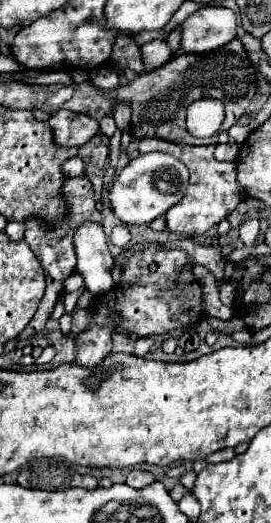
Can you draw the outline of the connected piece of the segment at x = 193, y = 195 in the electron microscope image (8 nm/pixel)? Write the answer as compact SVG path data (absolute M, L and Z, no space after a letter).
M142 138L140 152L144 154L152 150L162 150L166 154L176 156L190 170L190 184L186 188L182 202L178 202L178 206L172 206L166 214L166 226L170 232L184 234L184 236L202 236L212 226L228 218L236 210L236 206L240 206L246 200L246 192L238 186L238 180L236 180L236 164L218 162L214 158L214 146L188 146L188 144L178 146L162 138Z

